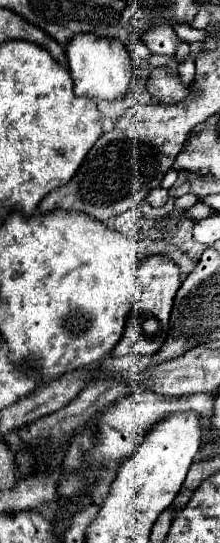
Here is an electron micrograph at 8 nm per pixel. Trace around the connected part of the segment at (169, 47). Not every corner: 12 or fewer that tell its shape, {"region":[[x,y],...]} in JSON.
{"region":[[170,25],[150,27],[146,47],[164,57],[174,57],[180,45]]}

